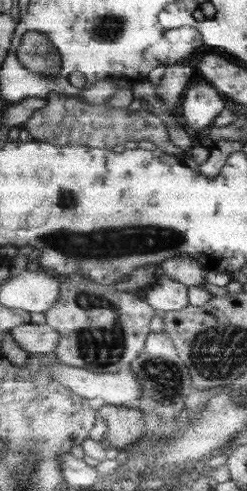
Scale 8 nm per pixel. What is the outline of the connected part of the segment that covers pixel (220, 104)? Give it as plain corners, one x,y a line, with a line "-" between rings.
209,82
191,86
183,101
186,125
196,130
215,125
215,119
230,102

